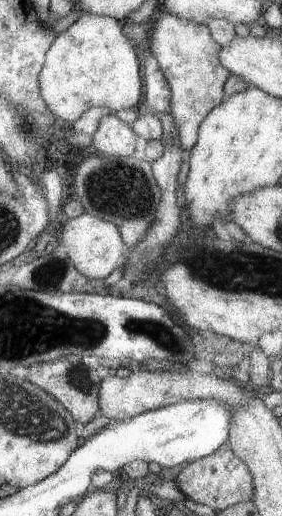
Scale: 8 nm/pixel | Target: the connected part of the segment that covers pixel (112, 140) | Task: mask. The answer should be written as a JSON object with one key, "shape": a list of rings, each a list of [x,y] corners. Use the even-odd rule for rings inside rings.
{"shape":[[[113,114],[101,117],[92,135],[91,149],[110,157],[130,156],[136,143],[131,127]]]}

